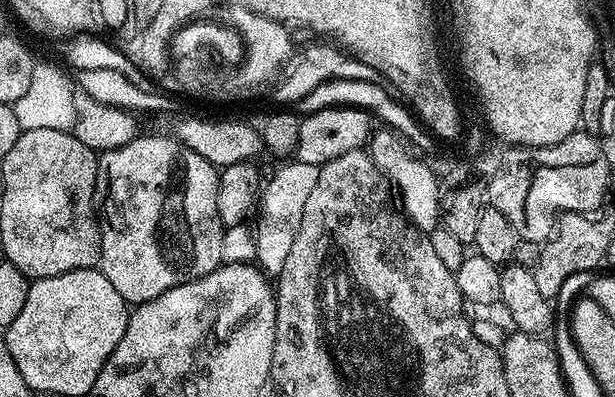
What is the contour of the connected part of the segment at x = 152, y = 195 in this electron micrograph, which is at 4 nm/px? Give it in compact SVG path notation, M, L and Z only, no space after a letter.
M137 135L132 142L126 143L125 146L118 147L116 150L106 150L99 154L96 180L98 182L98 193L102 201L104 197L104 206L101 204L98 209L100 220L100 263L98 268L100 272L106 275L106 279L110 279L114 291L118 291L118 295L122 295L122 299L128 302L129 306L144 305L148 301L158 299L158 295L162 295L182 283L197 281L199 277L210 275L214 270L220 268L222 264L222 235L225 228L218 219L219 178L217 166L212 165L206 159L202 159L202 155L187 149L172 135L168 135L168 137Z

